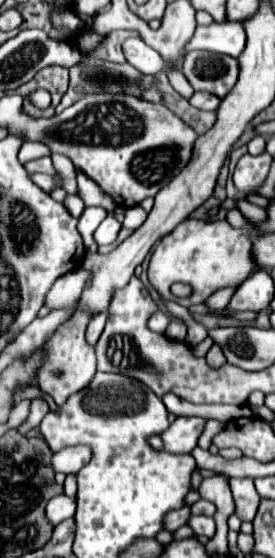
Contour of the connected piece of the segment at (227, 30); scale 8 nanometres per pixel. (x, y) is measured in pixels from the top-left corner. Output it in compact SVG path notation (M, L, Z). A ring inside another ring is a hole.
M211 23L207 27L197 27L193 39L187 43L187 51L205 49L213 53L223 53L239 57L245 49L245 29L243 23Z

